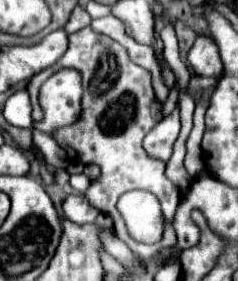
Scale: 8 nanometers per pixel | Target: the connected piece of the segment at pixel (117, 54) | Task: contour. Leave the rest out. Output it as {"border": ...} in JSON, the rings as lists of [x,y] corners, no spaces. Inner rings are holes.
{"border":[[[85,27],[85,29],[69,35],[69,47],[67,47],[65,55],[53,67],[37,73],[27,83],[33,109],[33,121],[43,119],[43,111],[38,100],[39,87],[53,73],[67,69],[67,67],[77,69],[81,73],[81,81],[83,81],[81,107],[83,109],[81,109],[81,117],[73,125],[57,129],[57,133],[53,133],[51,137],[63,147],[63,151],[67,151],[67,155],[75,157],[79,163],[99,165],[101,177],[91,181],[91,187],[85,193],[89,203],[113,219],[115,235],[119,239],[123,239],[135,255],[139,255],[141,259],[151,259],[159,249],[175,245],[175,229],[173,229],[171,221],[173,221],[177,201],[179,201],[177,187],[165,177],[165,163],[151,159],[141,145],[143,137],[161,121],[161,103],[155,99],[151,73],[147,69],[139,67],[137,63],[133,63],[123,45],[109,39],[107,35],[95,33],[91,27]],[[133,189],[151,191],[161,203],[161,211],[165,217],[165,229],[163,229],[161,241],[155,245],[141,245],[141,243],[133,241],[127,233],[127,227],[125,227],[117,207],[115,207],[117,199],[123,193],[133,191]]]}

